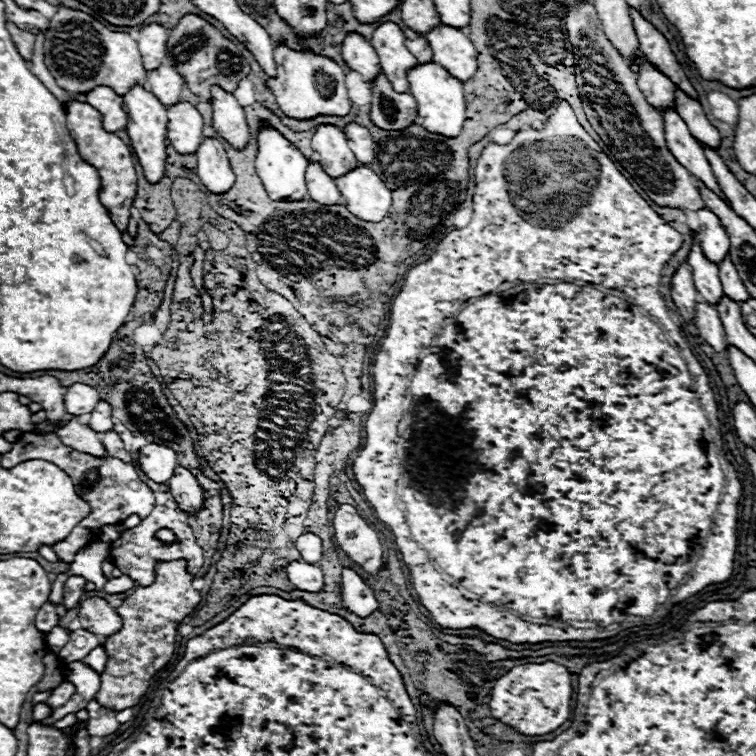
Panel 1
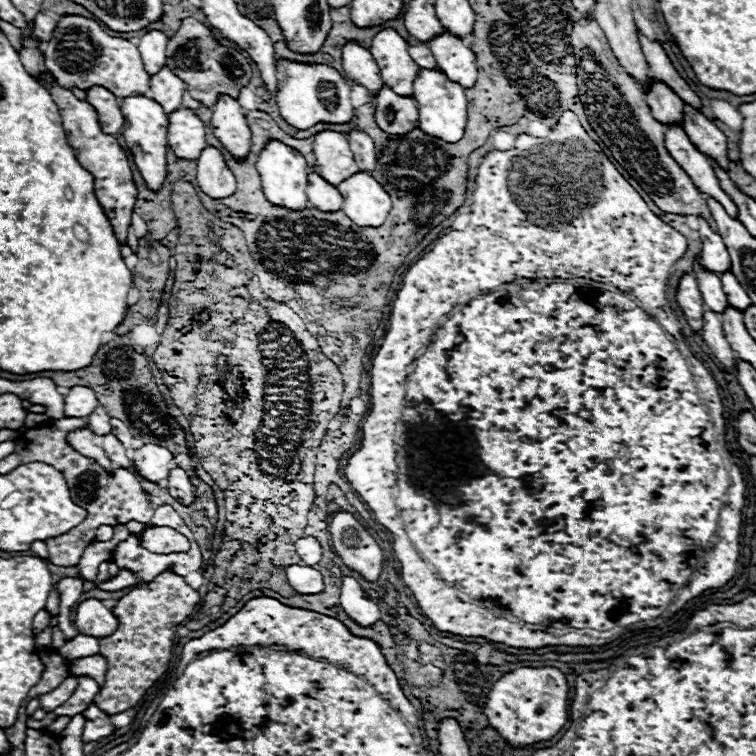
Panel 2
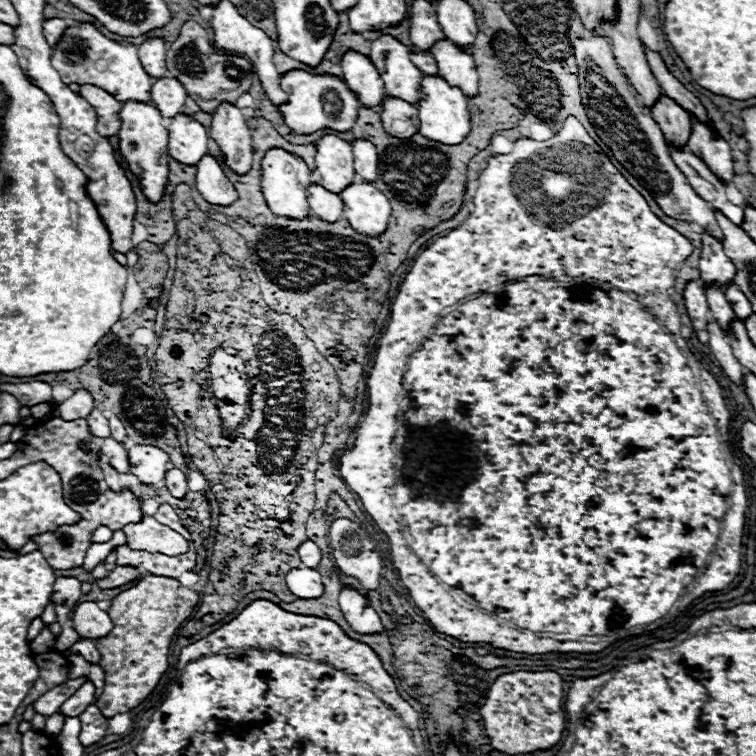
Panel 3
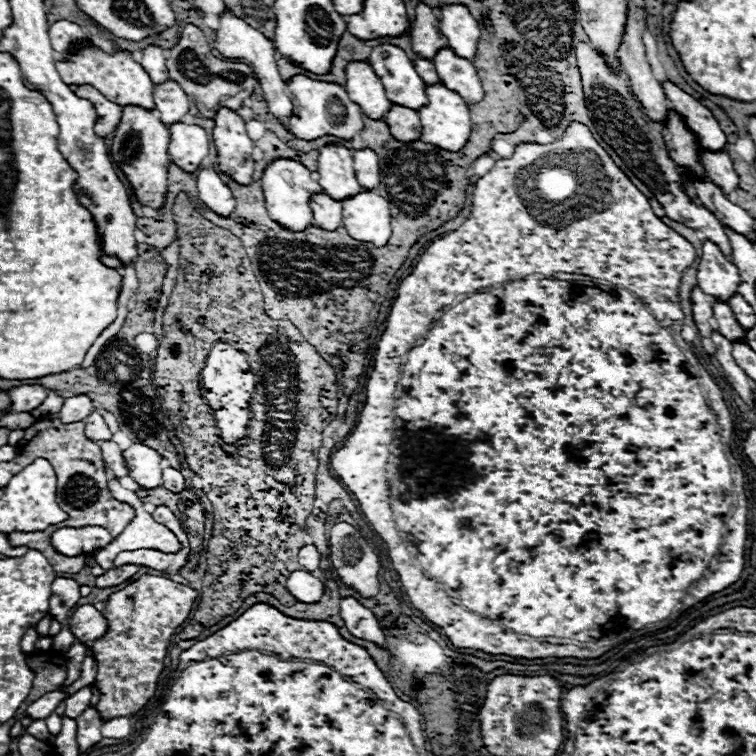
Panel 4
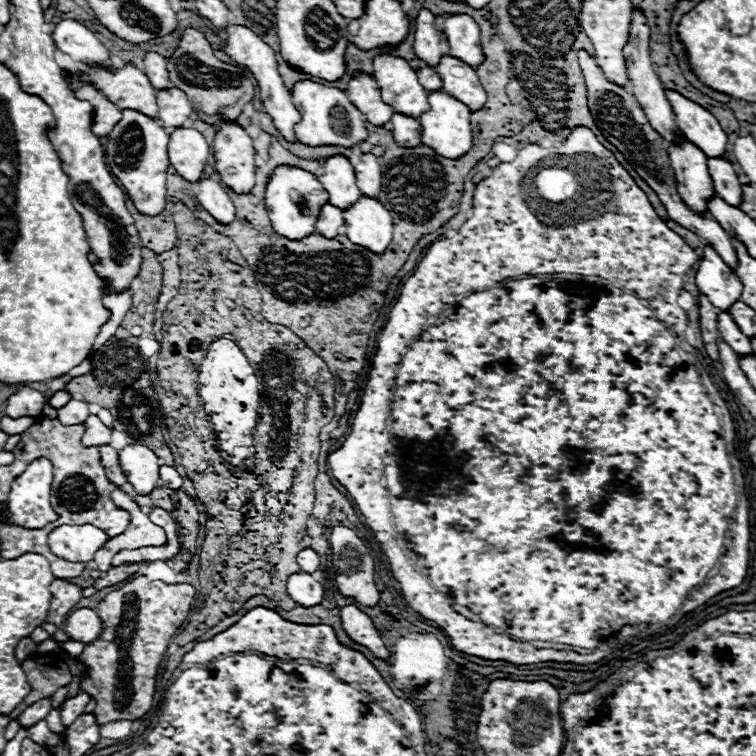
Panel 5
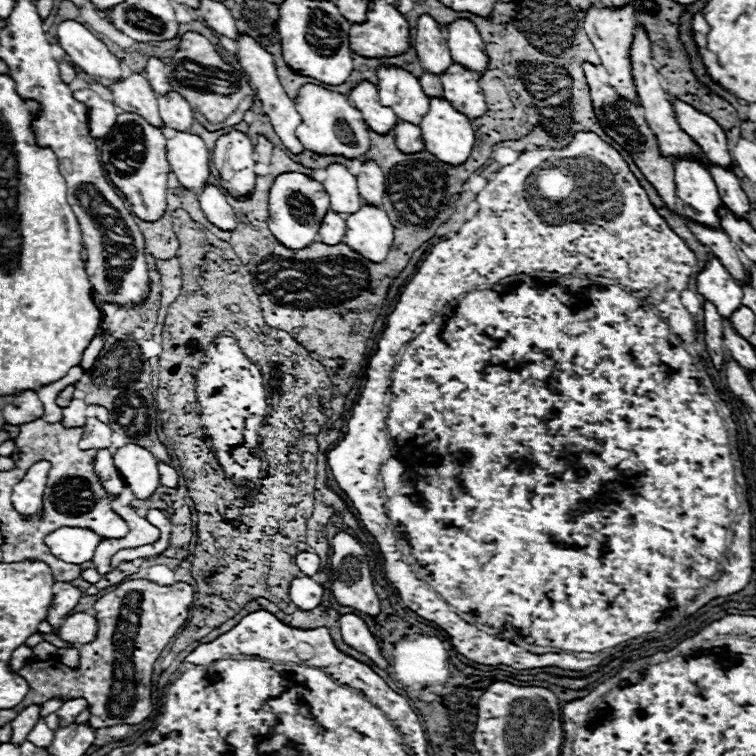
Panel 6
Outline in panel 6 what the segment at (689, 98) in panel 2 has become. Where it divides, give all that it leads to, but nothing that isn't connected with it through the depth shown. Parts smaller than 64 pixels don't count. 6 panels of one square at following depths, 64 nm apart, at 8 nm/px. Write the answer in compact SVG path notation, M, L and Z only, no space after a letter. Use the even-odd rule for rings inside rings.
M674 100L672 106L676 108L676 118L680 120L680 128L684 128L688 136L692 136L692 140L704 152L704 158L708 156L710 162L716 162L720 166L730 166L732 158L728 154L728 144L726 144L728 140L720 124L708 114L698 112L696 108L692 108L682 100Z

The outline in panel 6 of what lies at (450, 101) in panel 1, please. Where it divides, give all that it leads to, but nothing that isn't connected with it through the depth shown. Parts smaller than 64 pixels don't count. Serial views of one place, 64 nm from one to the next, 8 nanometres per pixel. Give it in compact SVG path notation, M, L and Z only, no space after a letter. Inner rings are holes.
M432 98L430 112L420 122L424 146L448 164L462 164L472 152L474 130L470 118L458 112L446 98Z

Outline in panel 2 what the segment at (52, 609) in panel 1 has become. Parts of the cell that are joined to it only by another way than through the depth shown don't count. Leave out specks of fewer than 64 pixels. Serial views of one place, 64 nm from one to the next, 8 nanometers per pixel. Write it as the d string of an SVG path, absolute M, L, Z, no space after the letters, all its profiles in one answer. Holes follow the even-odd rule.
M44 608L44 610L40 610L36 616L34 616L34 624L32 624L32 628L34 628L34 634L38 634L38 632L42 632L44 628L48 628L52 624L52 616L50 616L50 612Z

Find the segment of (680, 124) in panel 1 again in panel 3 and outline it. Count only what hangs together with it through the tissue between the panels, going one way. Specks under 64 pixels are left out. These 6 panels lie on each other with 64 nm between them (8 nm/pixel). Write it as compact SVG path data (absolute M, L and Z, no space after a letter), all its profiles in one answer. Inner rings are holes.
M668 146L668 148L672 152L672 160L676 160L676 166L684 172L684 176L688 176L688 182L692 184L692 188L696 188L696 192L700 192L700 196L704 196L704 200L708 200L714 208L720 208L724 216L728 216L734 224L742 226L744 210L726 198L724 194L726 186L708 168L708 164L704 164L704 160L700 160L690 150L680 150L674 146Z

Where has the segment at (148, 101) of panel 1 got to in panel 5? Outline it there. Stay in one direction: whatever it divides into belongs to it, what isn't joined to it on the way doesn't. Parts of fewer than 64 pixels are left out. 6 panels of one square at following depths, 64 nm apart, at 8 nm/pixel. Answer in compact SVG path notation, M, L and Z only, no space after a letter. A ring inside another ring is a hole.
M122 110L122 120L108 136L106 164L134 206L148 216L160 214L166 206L166 172L170 168L168 140L170 136L160 126L160 122L138 110Z

